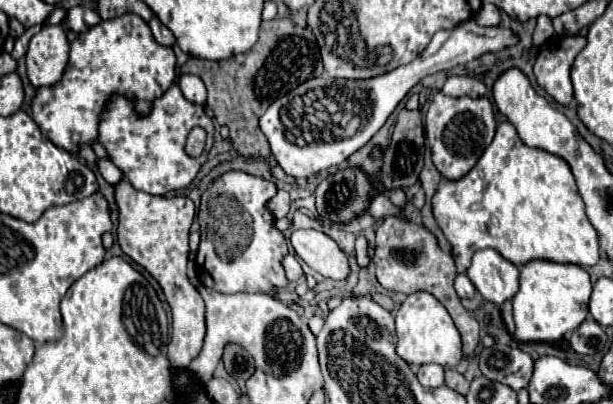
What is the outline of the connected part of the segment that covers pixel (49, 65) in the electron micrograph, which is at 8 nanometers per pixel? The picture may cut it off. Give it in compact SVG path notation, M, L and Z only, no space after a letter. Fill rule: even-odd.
M45 25L29 41L25 55L27 75L33 87L55 85L69 59L69 41L61 25Z

